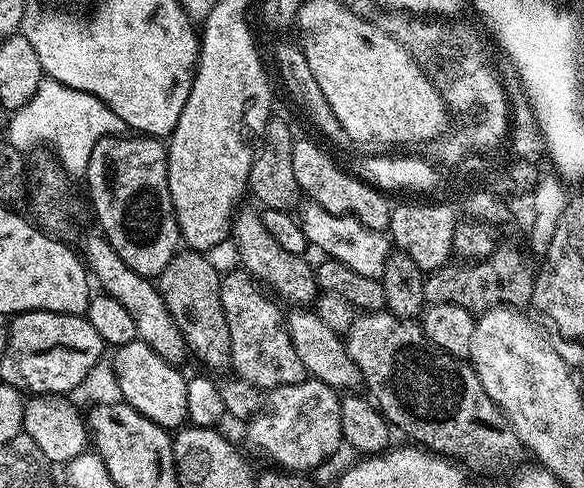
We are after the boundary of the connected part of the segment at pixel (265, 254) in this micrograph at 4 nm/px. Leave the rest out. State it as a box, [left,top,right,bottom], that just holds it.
[231,209,318,304]

